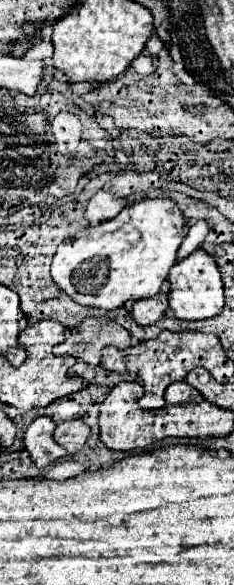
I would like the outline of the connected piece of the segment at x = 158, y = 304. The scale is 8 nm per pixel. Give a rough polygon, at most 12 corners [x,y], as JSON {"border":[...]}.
{"border":[[168,292],[136,300],[132,318],[156,324],[168,310]]}

